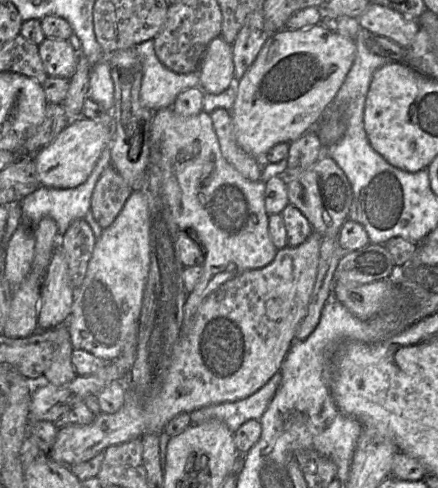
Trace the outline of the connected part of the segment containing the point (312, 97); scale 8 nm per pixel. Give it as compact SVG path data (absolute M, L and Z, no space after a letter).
M322 24L299 30L284 28L272 35L243 77L235 82L237 95L230 112L238 145L255 158L265 158L276 144L291 143L314 129L342 86L355 56L355 40L332 32Z

